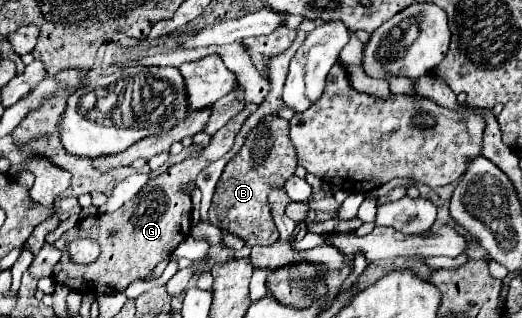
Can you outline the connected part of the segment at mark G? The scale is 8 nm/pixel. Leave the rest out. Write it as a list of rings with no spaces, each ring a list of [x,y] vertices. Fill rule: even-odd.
[[[247,104],[239,116],[231,118],[209,142],[205,152],[199,158],[193,160],[183,160],[179,164],[169,166],[163,174],[151,178],[135,198],[125,202],[119,210],[113,214],[95,214],[91,218],[83,218],[75,224],[75,228],[67,230],[57,242],[57,248],[67,248],[71,242],[81,240],[81,238],[91,238],[97,240],[101,246],[101,254],[95,262],[91,264],[77,264],[69,258],[69,252],[63,250],[63,256],[59,264],[55,266],[53,280],[57,284],[65,284],[71,290],[81,290],[83,294],[111,294],[111,292],[121,292],[127,284],[145,278],[151,274],[151,270],[157,266],[157,262],[167,260],[175,248],[189,236],[191,230],[191,196],[183,192],[183,186],[189,182],[195,182],[197,174],[211,164],[213,160],[221,158],[223,154],[229,152],[233,146],[233,138],[239,132],[241,124],[249,114],[255,112],[255,104]],[[111,232],[117,232],[111,236]]]

